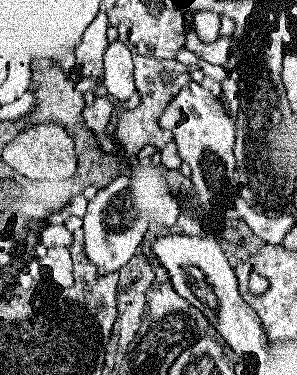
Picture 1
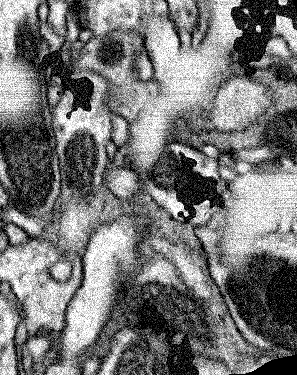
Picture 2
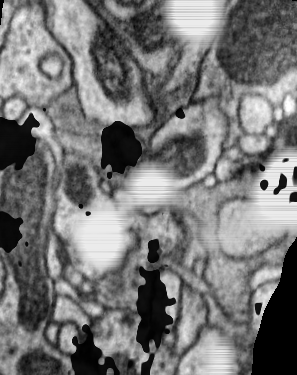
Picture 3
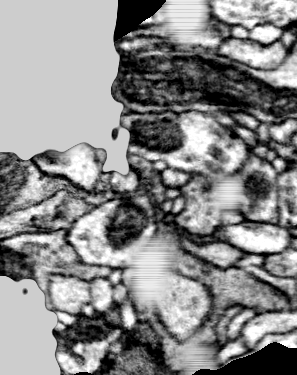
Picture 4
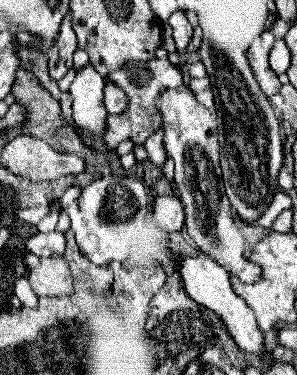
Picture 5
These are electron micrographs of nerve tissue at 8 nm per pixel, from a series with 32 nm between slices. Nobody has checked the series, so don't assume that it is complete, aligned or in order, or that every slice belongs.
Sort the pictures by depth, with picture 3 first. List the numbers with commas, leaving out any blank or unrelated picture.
3, 1, 4, 2, 5

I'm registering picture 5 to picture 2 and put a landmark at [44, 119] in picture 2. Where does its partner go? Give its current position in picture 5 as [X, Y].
[221, 118]

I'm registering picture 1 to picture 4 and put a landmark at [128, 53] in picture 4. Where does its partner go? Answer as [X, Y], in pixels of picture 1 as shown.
[294, 199]

